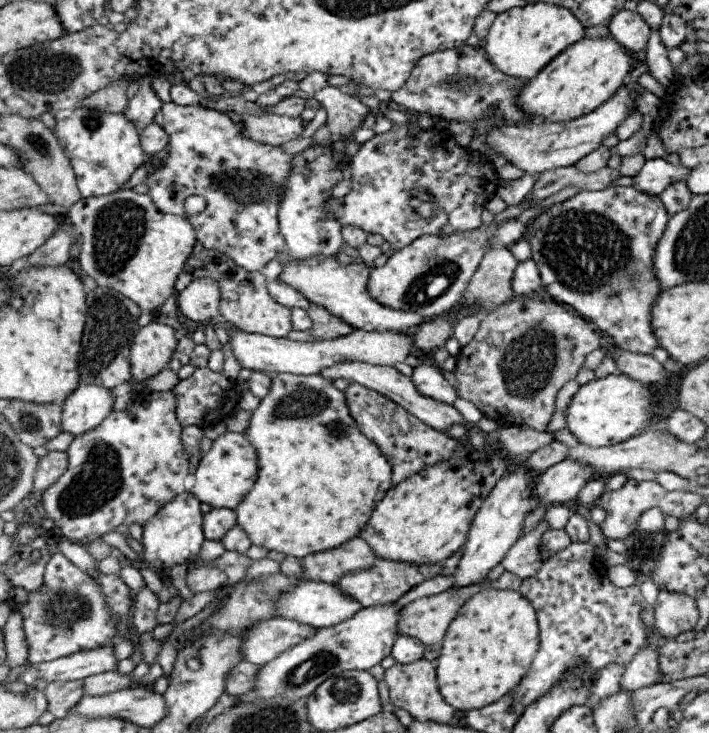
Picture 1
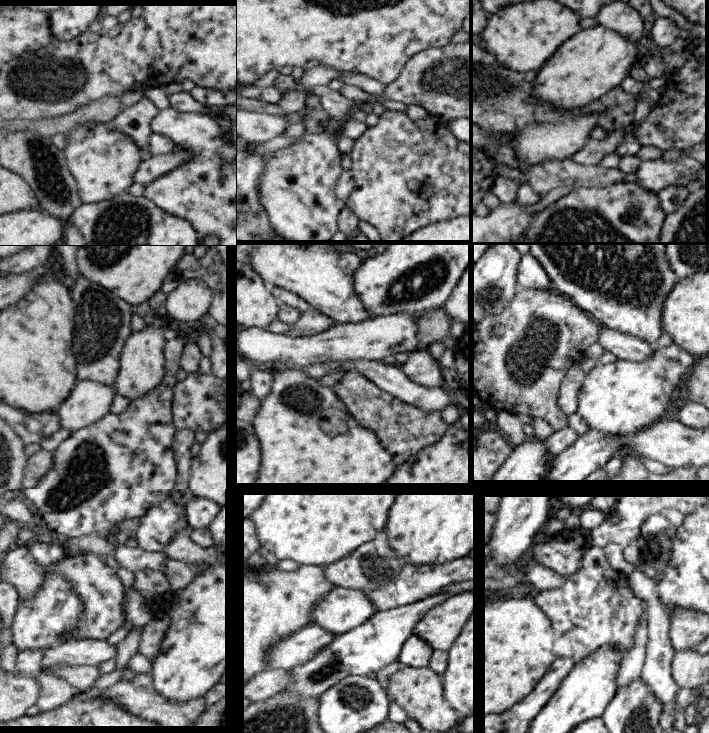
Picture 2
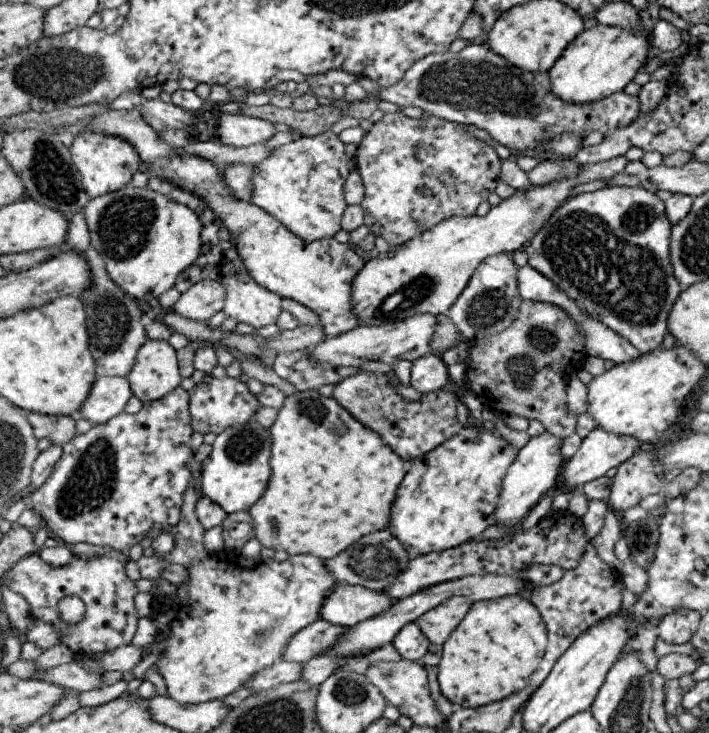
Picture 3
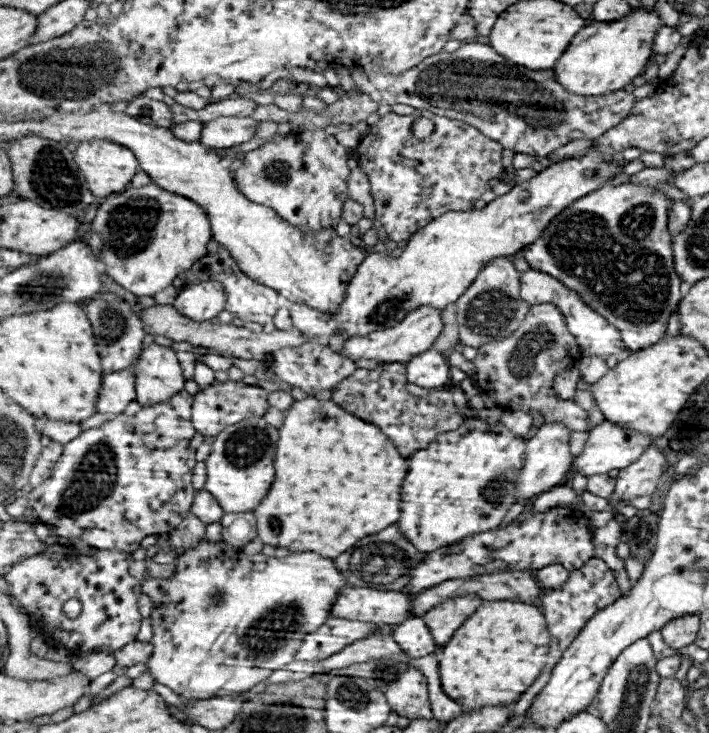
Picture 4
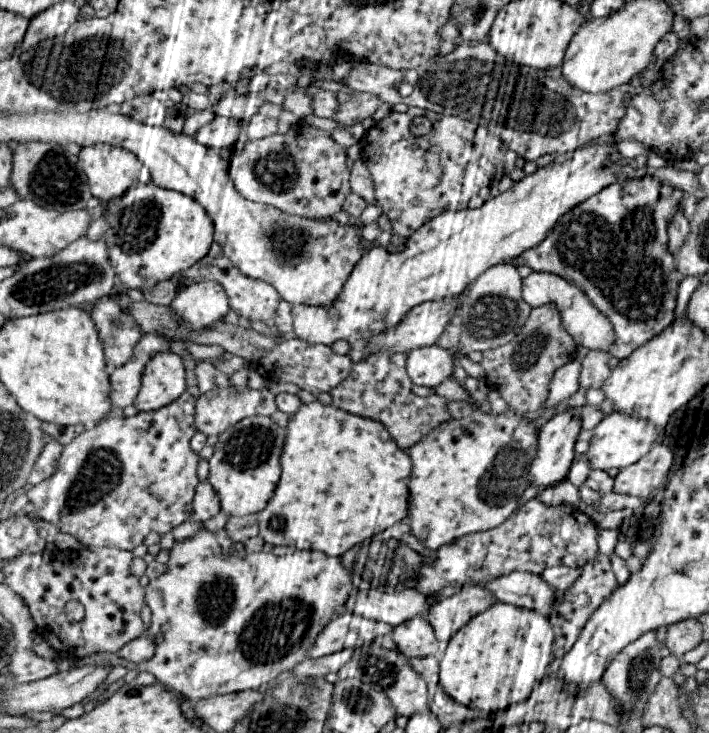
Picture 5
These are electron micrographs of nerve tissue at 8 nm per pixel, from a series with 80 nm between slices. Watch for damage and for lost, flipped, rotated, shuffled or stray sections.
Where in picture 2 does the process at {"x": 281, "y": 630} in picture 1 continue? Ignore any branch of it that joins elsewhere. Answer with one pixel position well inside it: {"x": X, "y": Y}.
{"x": 303, "y": 648}

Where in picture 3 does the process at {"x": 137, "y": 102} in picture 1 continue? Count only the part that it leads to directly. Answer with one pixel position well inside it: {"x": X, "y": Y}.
{"x": 320, "y": 274}

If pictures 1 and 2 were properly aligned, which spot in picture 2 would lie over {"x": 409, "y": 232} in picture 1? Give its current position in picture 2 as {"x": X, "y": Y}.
{"x": 405, "y": 227}

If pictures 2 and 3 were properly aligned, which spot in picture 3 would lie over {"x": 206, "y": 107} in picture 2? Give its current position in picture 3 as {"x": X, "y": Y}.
{"x": 207, "y": 101}

